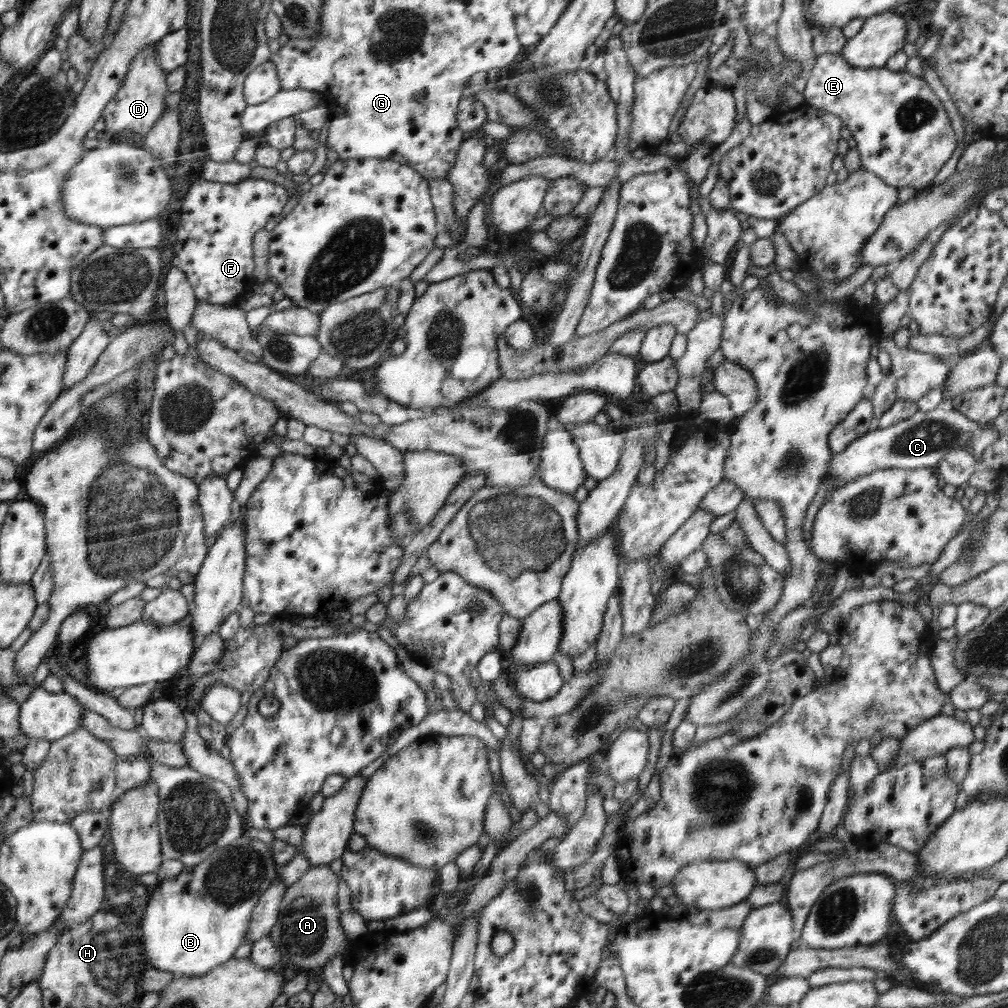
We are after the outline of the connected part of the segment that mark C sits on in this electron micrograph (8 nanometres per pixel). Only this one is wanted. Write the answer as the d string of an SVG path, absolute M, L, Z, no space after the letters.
M944 405L928 412L916 411L906 418L884 429L871 430L862 437L850 442L842 453L833 454L824 481L832 481L831 489L825 500L832 498L832 492L846 482L854 482L858 478L884 469L907 469L938 467L944 456L957 449L970 449L970 453L981 462L982 453L998 440L998 432L992 428L992 422L984 425L965 418L961 412Z

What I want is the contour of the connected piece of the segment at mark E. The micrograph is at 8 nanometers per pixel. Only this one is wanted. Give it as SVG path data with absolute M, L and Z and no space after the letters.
M826 53L817 56L811 71L812 74L806 77L808 80L806 89L802 92L802 96L805 98L805 104L835 114L841 120L842 126L846 126L846 128L850 130L851 136L854 136L854 140L856 140L857 147L855 149L860 153L861 168L865 168L871 173L874 173L878 178L881 178L887 186L893 186L897 189L906 188L906 186L911 186L916 190L924 189L931 184L932 179L940 172L940 168L944 166L944 163L948 162L949 158L952 158L952 154L954 154L954 149L956 148L956 135L954 134L954 129L952 128L950 118L942 102L938 99L924 78L912 76L912 74L909 74L906 70L905 72L892 72L892 70L888 70L884 67L877 69L853 67L843 59L841 53Z

